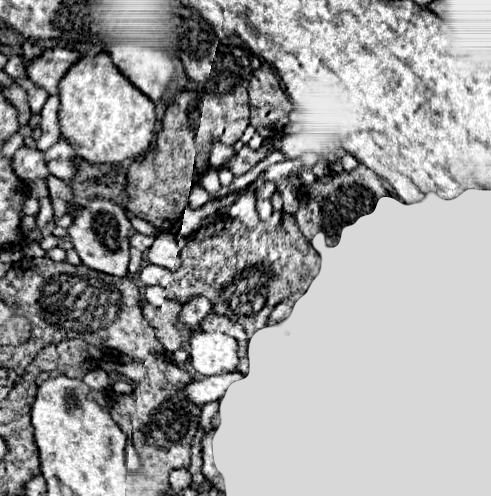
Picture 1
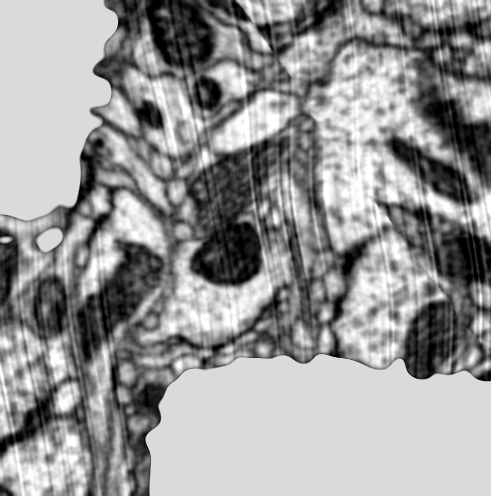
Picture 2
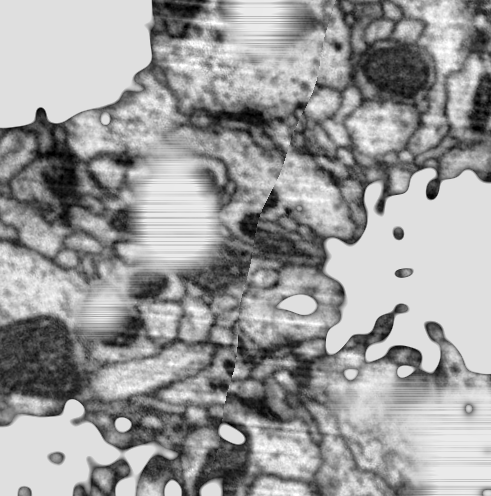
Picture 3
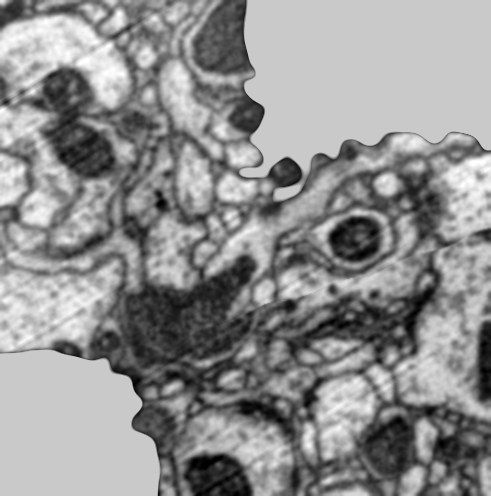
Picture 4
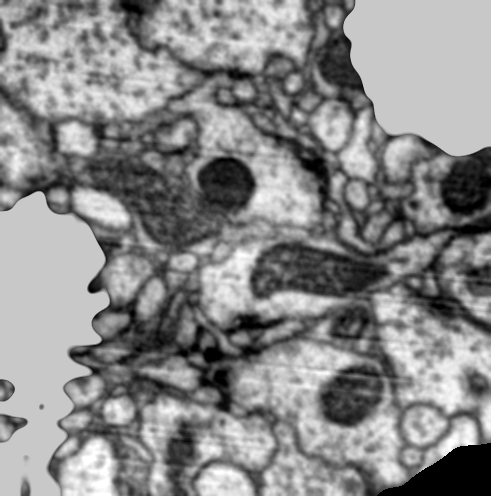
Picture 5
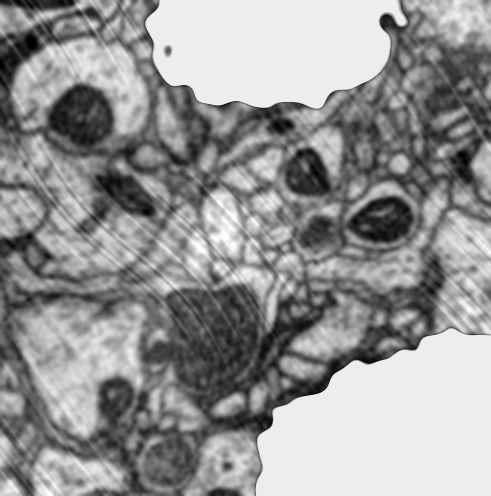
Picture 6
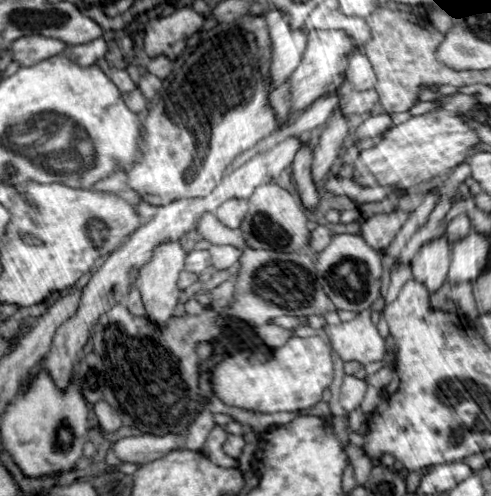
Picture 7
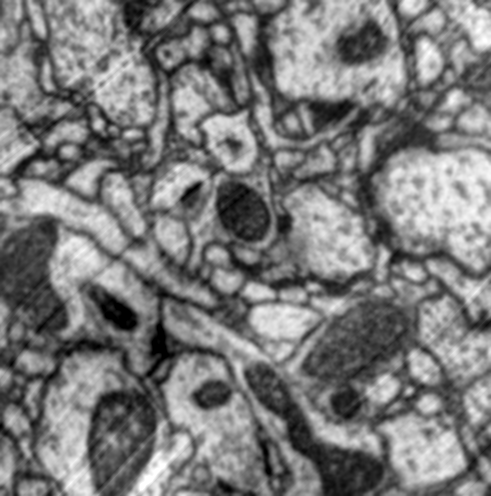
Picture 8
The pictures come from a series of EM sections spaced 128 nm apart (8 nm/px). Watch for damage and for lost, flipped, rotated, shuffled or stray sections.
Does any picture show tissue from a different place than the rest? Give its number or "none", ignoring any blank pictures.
1

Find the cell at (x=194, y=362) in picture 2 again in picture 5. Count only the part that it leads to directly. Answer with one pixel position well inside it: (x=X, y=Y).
(x=356, y=195)

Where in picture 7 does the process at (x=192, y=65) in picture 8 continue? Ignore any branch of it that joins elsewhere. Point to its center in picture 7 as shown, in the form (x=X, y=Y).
(x=379, y=232)

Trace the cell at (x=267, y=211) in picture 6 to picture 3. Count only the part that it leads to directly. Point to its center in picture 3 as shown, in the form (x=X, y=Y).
(x=198, y=318)

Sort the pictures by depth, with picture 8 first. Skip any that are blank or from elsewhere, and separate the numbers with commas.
8, 7, 6, 4, 3, 5, 2

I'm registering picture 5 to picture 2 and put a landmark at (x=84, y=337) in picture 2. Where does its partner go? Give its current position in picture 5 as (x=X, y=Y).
(x=362, y=284)

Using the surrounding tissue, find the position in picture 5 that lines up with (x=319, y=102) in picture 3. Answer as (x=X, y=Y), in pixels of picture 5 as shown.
(x=285, y=88)

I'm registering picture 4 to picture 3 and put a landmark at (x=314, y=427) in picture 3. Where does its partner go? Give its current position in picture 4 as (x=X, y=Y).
(x=60, y=233)

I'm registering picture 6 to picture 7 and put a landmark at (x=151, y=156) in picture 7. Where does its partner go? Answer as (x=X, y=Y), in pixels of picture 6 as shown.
(x=170, y=123)

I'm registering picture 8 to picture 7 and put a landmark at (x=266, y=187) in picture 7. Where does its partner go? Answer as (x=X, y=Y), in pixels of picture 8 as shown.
(x=140, y=197)

